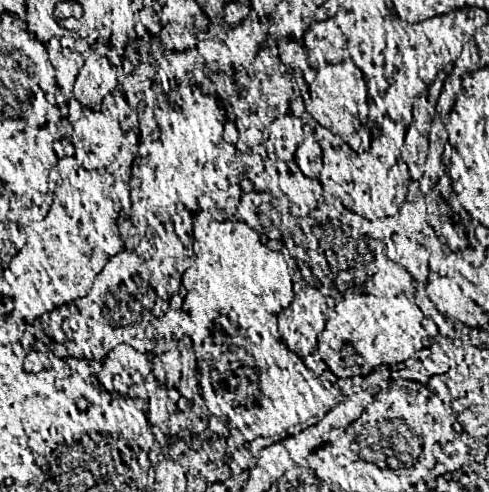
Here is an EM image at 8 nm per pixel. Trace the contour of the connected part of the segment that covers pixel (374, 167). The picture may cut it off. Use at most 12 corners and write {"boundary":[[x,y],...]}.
{"boundary":[[325,127],[319,181],[363,219],[393,215],[411,177]]}

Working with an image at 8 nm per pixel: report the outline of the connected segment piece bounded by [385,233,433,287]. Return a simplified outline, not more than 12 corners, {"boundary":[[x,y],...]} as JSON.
{"boundary":[[393,233],[387,257],[421,287],[433,277],[427,249]]}

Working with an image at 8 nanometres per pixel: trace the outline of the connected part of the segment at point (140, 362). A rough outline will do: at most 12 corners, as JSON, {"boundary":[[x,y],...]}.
{"boundary":[[115,345],[97,373],[99,387],[123,393],[143,383],[149,361]]}

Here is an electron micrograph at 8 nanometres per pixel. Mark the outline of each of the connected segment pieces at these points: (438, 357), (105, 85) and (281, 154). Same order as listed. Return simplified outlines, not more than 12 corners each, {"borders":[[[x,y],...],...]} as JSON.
{"borders":[[[431,351],[423,361],[429,375],[443,375],[449,369],[449,357]],[[93,51],[79,69],[75,99],[101,105],[117,87],[117,69]],[[293,115],[269,123],[265,155],[291,161],[304,130]]]}

